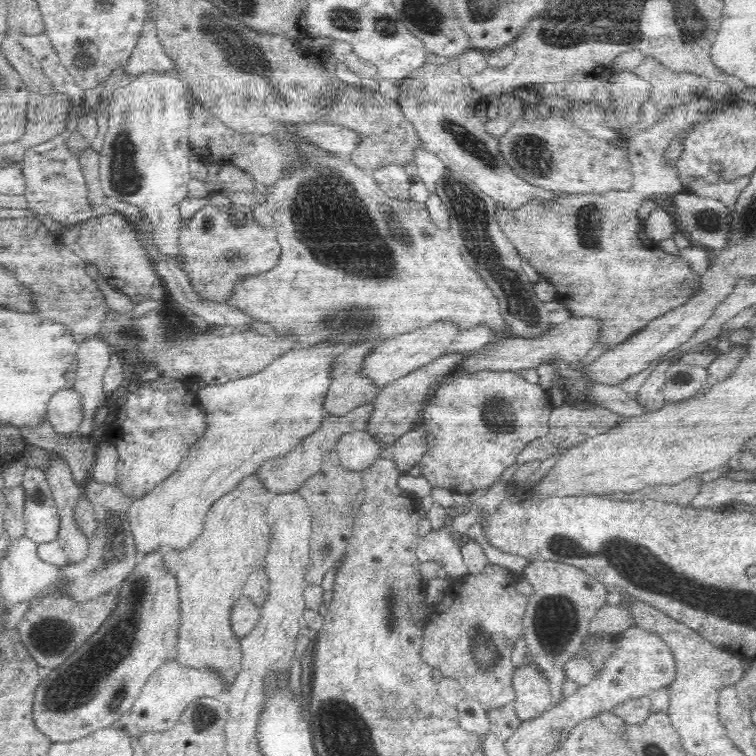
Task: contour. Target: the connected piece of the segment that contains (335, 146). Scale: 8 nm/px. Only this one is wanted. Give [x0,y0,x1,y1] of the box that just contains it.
[292,122,361,154]

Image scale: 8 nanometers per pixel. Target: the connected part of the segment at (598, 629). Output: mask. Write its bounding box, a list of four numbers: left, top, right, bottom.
[588,603,635,637]

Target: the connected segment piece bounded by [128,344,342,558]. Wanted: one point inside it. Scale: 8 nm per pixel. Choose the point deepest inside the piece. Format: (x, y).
(249, 421)

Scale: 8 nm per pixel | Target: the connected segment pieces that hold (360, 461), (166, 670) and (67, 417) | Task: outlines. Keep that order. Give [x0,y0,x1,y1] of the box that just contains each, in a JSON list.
[[336,430,385,470],[124,660,224,740],[46,388,84,435]]

